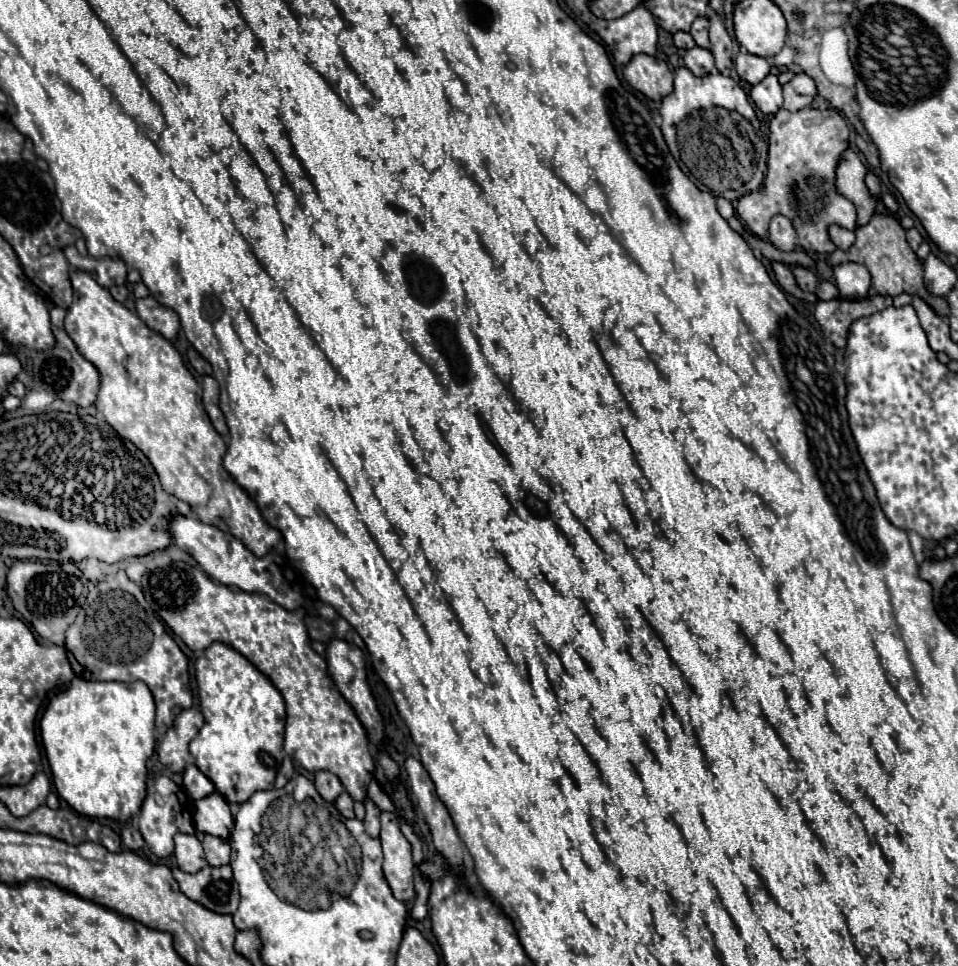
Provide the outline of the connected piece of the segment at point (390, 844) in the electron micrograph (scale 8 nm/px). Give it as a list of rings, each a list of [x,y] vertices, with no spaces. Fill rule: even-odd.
[[[381,813],[381,845],[383,845],[383,871],[391,885],[393,895],[399,901],[413,901],[413,859],[411,845],[399,829],[399,821],[393,813]]]

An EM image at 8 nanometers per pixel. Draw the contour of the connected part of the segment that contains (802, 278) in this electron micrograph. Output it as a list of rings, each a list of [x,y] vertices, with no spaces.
[[[795,267],[793,269],[793,275],[795,275],[795,279],[797,279],[797,285],[803,289],[803,291],[815,291],[815,285],[817,285],[817,277],[809,271],[809,269],[805,269],[805,267]]]

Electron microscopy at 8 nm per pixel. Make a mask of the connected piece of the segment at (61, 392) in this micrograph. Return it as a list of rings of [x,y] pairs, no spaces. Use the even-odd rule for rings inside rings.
[[[53,305],[51,307],[51,325],[53,325],[53,333],[57,337],[57,345],[49,351],[39,351],[35,355],[33,375],[35,375],[35,381],[39,383],[39,387],[45,389],[47,393],[53,393],[53,395],[57,395],[59,399],[63,399],[67,403],[75,403],[79,407],[89,407],[97,399],[101,375],[99,375],[97,367],[91,361],[87,361],[79,353],[75,343],[69,339],[69,335],[63,329],[63,319],[65,319],[65,309],[57,309]]]

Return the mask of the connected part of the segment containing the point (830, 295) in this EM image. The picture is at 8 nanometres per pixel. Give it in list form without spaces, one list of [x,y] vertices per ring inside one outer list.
[[[823,281],[823,283],[817,287],[815,295],[817,295],[819,299],[823,299],[823,301],[831,301],[831,299],[837,299],[837,297],[839,297],[839,291],[837,291],[837,287],[835,287],[833,283]]]

